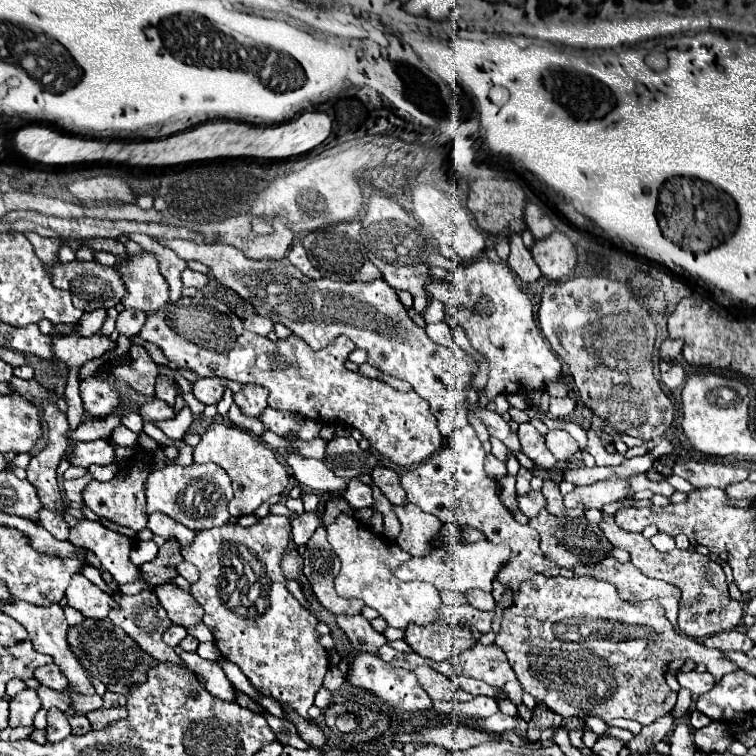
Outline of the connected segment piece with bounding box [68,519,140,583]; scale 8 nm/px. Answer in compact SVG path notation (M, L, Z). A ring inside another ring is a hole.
M80 519L70 527L70 543L76 547L86 547L96 553L102 569L108 571L116 583L132 583L138 579L138 567L130 563L130 539L126 535L108 531L98 521Z

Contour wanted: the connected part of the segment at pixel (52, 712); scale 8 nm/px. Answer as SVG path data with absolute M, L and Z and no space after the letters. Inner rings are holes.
M48 709L48 727L46 727L47 741L62 741L71 735L71 727L68 719L62 711L58 709Z

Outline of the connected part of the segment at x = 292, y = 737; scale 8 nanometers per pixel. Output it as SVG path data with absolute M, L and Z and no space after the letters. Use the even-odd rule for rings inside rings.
M262 713L262 717L268 721L270 729L274 731L276 739L282 745L290 745L294 749L306 749L306 743L302 743L302 739L298 739L298 731L294 731L294 725L292 723L288 723L282 717L274 717L270 713Z

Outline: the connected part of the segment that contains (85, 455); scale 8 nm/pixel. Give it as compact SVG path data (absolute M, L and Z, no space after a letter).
M106 439L76 443L70 453L70 463L74 467L90 467L90 465L110 465L116 461L114 445Z

